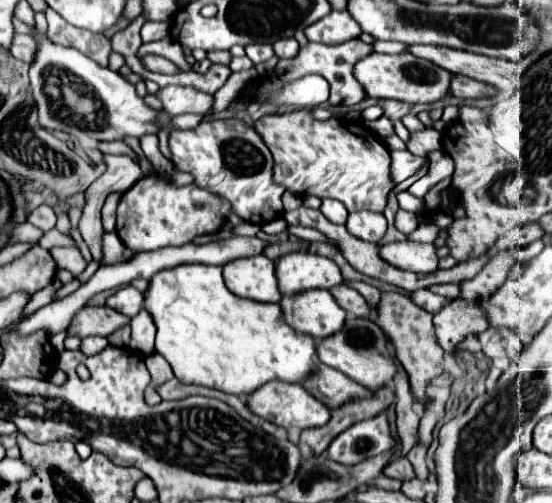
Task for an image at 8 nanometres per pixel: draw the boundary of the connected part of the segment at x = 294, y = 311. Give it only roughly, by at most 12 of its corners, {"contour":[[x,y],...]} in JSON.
{"contour":[[329,291],[283,297],[285,321],[325,339],[343,329],[347,311]]}

